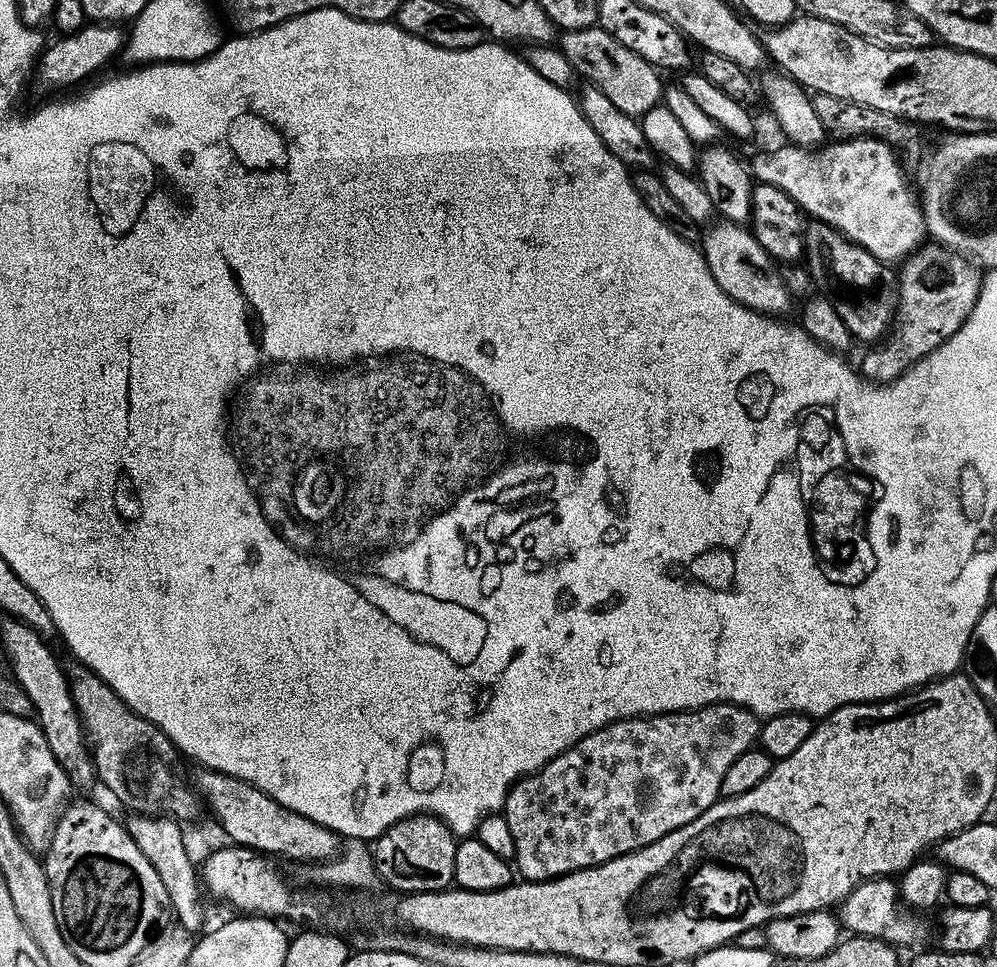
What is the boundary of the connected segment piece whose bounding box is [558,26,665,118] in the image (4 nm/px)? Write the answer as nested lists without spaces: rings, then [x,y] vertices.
[[[599,26],[561,31],[558,47],[566,58],[570,58],[570,66],[574,66],[577,77],[584,79],[585,76],[587,83],[602,90],[602,94],[606,94],[606,98],[610,98],[610,102],[622,110],[622,114],[639,118],[661,103],[665,85],[660,84],[661,73],[658,69],[646,62],[646,58],[638,58],[634,50],[626,50],[618,38],[606,34],[606,30]]]

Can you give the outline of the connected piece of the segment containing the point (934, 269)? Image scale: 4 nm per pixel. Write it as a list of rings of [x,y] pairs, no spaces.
[[[937,244],[923,245],[903,261],[900,268],[893,334],[869,347],[872,349],[858,363],[861,377],[876,384],[896,380],[922,356],[928,356],[954,335],[969,317],[980,293],[981,271],[967,257],[951,256],[947,249]]]

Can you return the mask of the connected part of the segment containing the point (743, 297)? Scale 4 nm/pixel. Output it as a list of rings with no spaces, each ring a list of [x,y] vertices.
[[[719,223],[702,236],[704,261],[714,282],[718,282],[718,286],[722,286],[722,290],[744,308],[753,308],[773,318],[783,317],[783,312],[794,303],[794,297],[780,277],[777,261],[762,250],[758,238],[744,224]]]

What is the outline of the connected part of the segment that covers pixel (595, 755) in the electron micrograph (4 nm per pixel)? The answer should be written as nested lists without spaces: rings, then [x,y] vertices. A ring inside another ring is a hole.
[[[708,704],[704,708],[689,708],[686,712],[664,712],[661,716],[632,716],[629,720],[615,720],[605,728],[591,732],[589,736],[583,736],[576,745],[546,762],[546,766],[542,766],[537,772],[521,776],[506,794],[502,817],[504,816],[504,824],[508,827],[508,836],[512,839],[512,852],[516,855],[515,871],[519,875],[521,872],[524,880],[553,880],[636,852],[639,848],[658,842],[658,838],[686,826],[721,799],[720,787],[727,768],[734,763],[734,758],[738,758],[738,754],[757,743],[761,723],[761,717],[755,716],[740,704]]]

